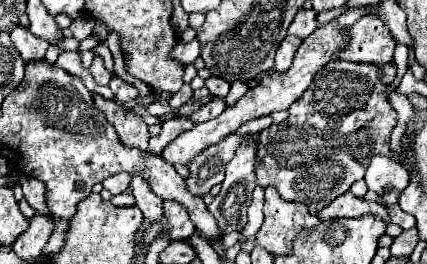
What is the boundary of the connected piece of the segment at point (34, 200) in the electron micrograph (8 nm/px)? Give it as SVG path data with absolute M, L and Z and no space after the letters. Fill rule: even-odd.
M21 176L19 184L21 184L23 194L31 208L35 208L39 212L49 212L47 204L45 204L45 184L41 180L31 178L31 176Z

